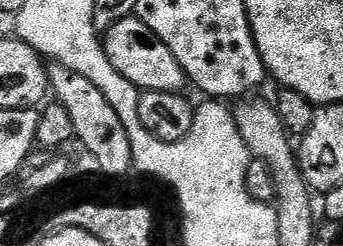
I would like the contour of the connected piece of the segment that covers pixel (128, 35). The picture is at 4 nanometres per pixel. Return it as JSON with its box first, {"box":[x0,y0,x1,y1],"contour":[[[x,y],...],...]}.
{"box":[103,16,187,93],"contour":[[[137,16],[121,19],[103,35],[103,44],[111,67],[123,75],[138,91],[171,91],[180,93],[187,85],[185,68],[177,62],[175,55],[157,38],[155,31],[147,27]]]}

